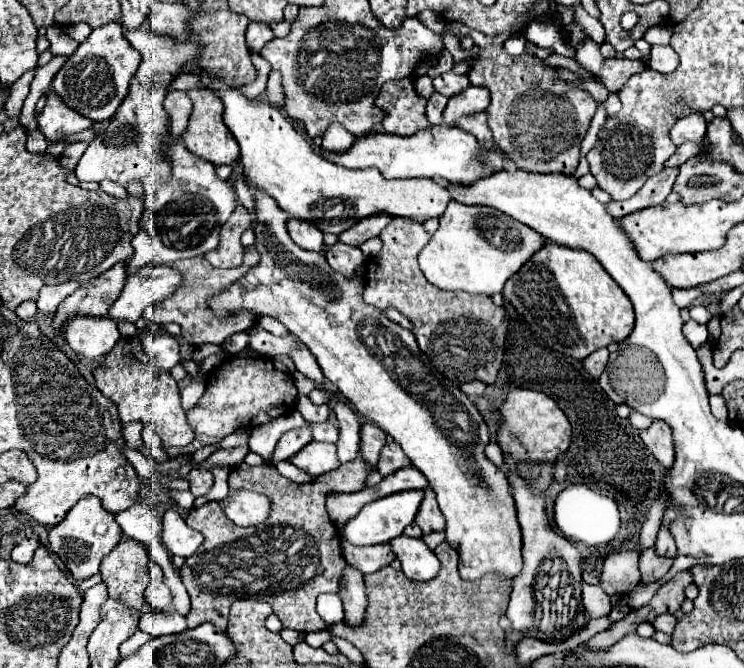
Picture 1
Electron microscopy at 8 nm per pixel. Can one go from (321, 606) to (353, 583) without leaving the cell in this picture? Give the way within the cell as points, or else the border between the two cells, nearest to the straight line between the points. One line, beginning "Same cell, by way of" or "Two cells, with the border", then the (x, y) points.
Two cells, with the border (338, 594), (340, 595), (340, 599), (342, 599), (342, 603), (344, 603), (345, 617), (342, 623)

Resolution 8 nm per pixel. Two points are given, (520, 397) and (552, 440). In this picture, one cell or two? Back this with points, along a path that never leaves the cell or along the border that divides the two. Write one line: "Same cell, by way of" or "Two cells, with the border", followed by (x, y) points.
Same cell, by way of (537, 418)

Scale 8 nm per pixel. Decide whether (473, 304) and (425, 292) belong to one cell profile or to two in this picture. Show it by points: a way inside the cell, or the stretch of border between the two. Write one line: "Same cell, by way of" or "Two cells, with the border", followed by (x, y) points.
Same cell, by way of (459, 303)

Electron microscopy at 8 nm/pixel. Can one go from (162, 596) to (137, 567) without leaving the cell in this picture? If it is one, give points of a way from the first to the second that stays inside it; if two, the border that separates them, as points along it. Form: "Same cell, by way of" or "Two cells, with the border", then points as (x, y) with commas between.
Two cells, with the border (151, 558), (149, 562), (148, 571), (149, 583), (146, 587), (146, 590), (144, 591), (144, 599), (148, 604), (151, 605), (152, 609), (155, 610)

